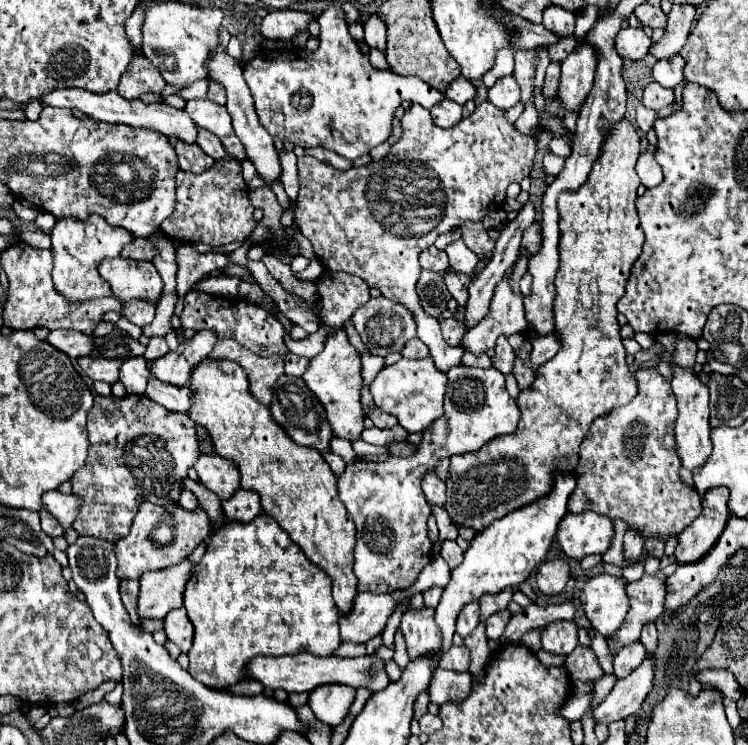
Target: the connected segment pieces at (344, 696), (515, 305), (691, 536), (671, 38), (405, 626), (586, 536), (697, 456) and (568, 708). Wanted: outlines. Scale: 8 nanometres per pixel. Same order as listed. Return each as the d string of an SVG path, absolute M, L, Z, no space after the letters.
M327 684L311 690L309 694L309 706L313 714L329 724L329 726L339 726L345 716L349 714L349 708L355 700L355 688L347 688L345 684Z
M501 280L495 288L489 314L475 328L469 328L463 338L463 346L471 354L481 356L487 350L495 348L497 336L515 334L523 330L527 330L523 298L511 292L509 280Z
M711 488L711 492L703 496L701 504L701 514L679 534L679 544L675 550L679 564L701 560L709 552L711 544L715 544L729 518L727 488Z
M673 4L673 10L669 12L669 18L667 18L667 30L665 30L663 38L649 48L649 54L653 54L657 60L677 54L689 38L689 28L691 28L693 20L695 20L693 6Z
M423 606L419 610L407 610L401 618L401 632L411 660L425 654L437 654L441 648L441 632L433 620L433 608Z
M583 512L567 514L559 522L557 542L561 550L575 560L581 560L585 554L605 554L613 542L615 526L611 518Z
M681 366L675 368L675 376L671 380L671 388L677 398L679 416L675 420L675 452L683 464L683 468L695 470L707 462L711 454L711 440L709 440L709 392L707 386L699 382L693 370L685 370Z
M589 692L589 694L583 694L583 696L573 696L573 698L569 698L569 702L565 702L565 706L559 710L559 714L565 716L569 722L581 720L581 716L591 708L593 696L595 696L595 694Z

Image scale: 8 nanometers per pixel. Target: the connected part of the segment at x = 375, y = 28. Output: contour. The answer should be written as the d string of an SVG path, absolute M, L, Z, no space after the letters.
M371 16L365 22L365 42L369 44L369 48L377 48L381 52L385 52L385 24L379 16Z

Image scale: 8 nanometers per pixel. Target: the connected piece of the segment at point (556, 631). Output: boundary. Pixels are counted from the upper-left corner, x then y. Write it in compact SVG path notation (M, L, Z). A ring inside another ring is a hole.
M557 620L541 630L543 648L553 654L571 654L575 650L579 626L573 620Z

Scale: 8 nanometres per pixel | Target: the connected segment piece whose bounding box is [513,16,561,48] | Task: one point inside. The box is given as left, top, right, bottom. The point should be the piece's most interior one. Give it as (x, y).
(530, 35)

